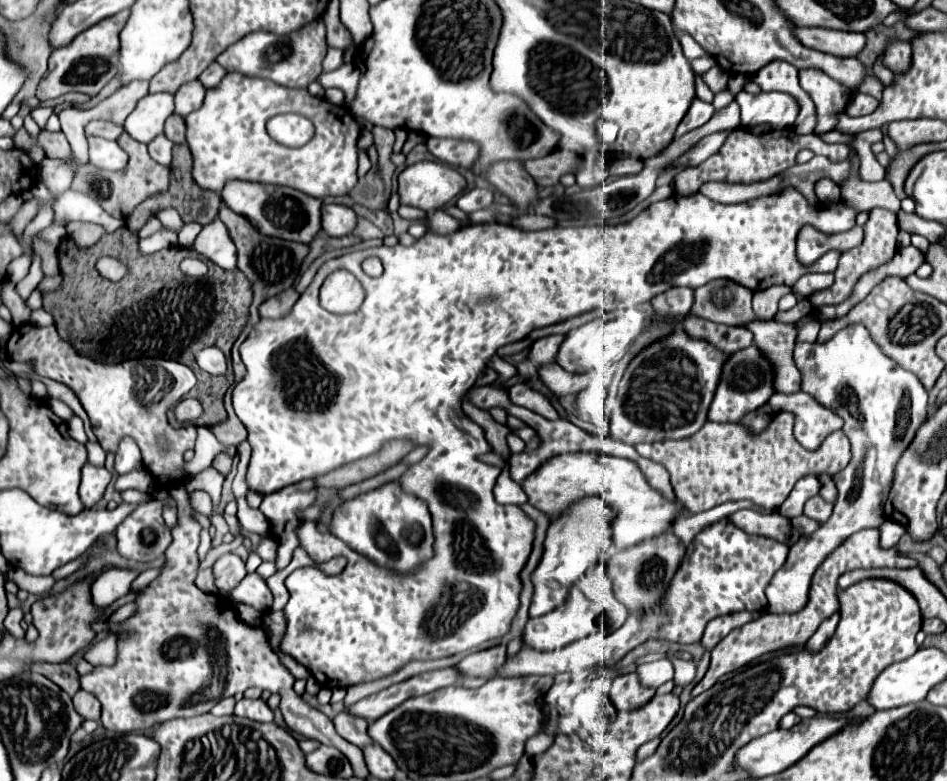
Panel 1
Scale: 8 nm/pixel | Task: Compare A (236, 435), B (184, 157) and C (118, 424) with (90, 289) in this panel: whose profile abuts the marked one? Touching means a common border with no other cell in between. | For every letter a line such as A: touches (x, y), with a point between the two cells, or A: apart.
A: touches (224, 408)
B: touches (130, 228)
C: touches (123, 360)

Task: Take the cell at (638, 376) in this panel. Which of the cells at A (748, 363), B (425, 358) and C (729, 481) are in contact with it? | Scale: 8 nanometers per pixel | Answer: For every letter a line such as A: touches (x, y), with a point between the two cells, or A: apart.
A: touches (716, 387)
B: touches (656, 341)
C: touches (673, 439)

